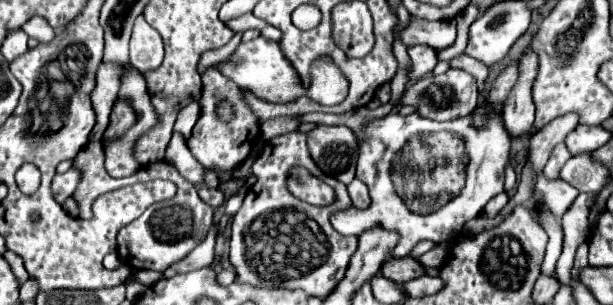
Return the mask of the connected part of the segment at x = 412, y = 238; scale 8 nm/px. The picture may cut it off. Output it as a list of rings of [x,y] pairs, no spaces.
[[[520,60],[506,66],[498,74],[498,78],[492,82],[488,96],[484,96],[482,108],[486,110],[484,112],[486,122],[482,126],[474,126],[472,114],[448,122],[448,128],[452,128],[452,132],[460,132],[460,136],[464,136],[464,142],[468,144],[468,156],[470,156],[468,184],[464,186],[464,192],[460,192],[460,196],[456,196],[456,200],[448,204],[448,208],[440,208],[440,212],[434,212],[432,216],[416,216],[414,212],[408,212],[406,204],[400,200],[400,196],[396,194],[396,188],[392,186],[392,156],[396,154],[396,148],[400,148],[400,144],[404,144],[404,140],[408,140],[412,132],[436,132],[436,128],[444,126],[444,122],[434,122],[434,120],[422,118],[420,114],[402,116],[398,112],[392,112],[386,118],[370,122],[366,126],[366,142],[360,144],[356,178],[362,180],[370,190],[370,196],[372,196],[370,208],[359,210],[351,207],[348,210],[335,212],[332,214],[332,226],[340,234],[348,234],[348,236],[360,236],[364,230],[372,230],[372,228],[384,228],[384,230],[396,232],[398,244],[390,250],[388,254],[390,258],[410,256],[412,248],[420,240],[440,240],[442,242],[446,238],[460,236],[464,224],[476,218],[492,196],[504,192],[504,168],[510,162],[510,136],[500,116],[502,116],[502,108],[504,108],[504,102],[512,86],[518,82],[518,74],[520,74]]]

